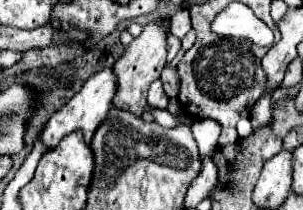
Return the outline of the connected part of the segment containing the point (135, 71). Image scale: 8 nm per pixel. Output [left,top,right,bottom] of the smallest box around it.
[115,16,171,114]

